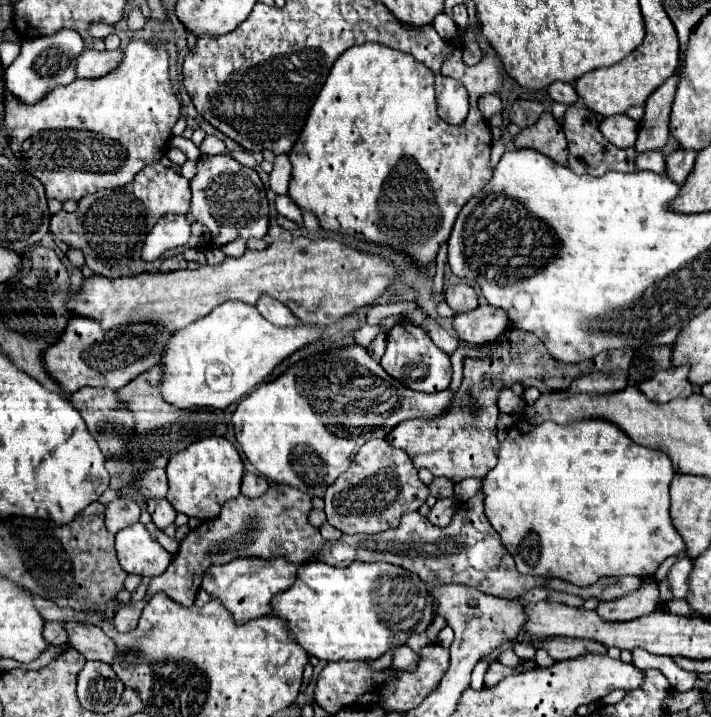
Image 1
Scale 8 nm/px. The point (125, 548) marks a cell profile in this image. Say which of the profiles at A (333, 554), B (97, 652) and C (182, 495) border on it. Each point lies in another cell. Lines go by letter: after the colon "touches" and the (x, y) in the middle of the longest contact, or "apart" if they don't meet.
A: apart
B: apart
C: apart

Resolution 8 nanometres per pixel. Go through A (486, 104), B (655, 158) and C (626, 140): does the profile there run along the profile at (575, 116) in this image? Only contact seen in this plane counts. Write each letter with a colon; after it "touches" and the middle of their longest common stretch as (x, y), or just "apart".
A: apart
B: touches (634, 161)
C: touches (610, 141)

